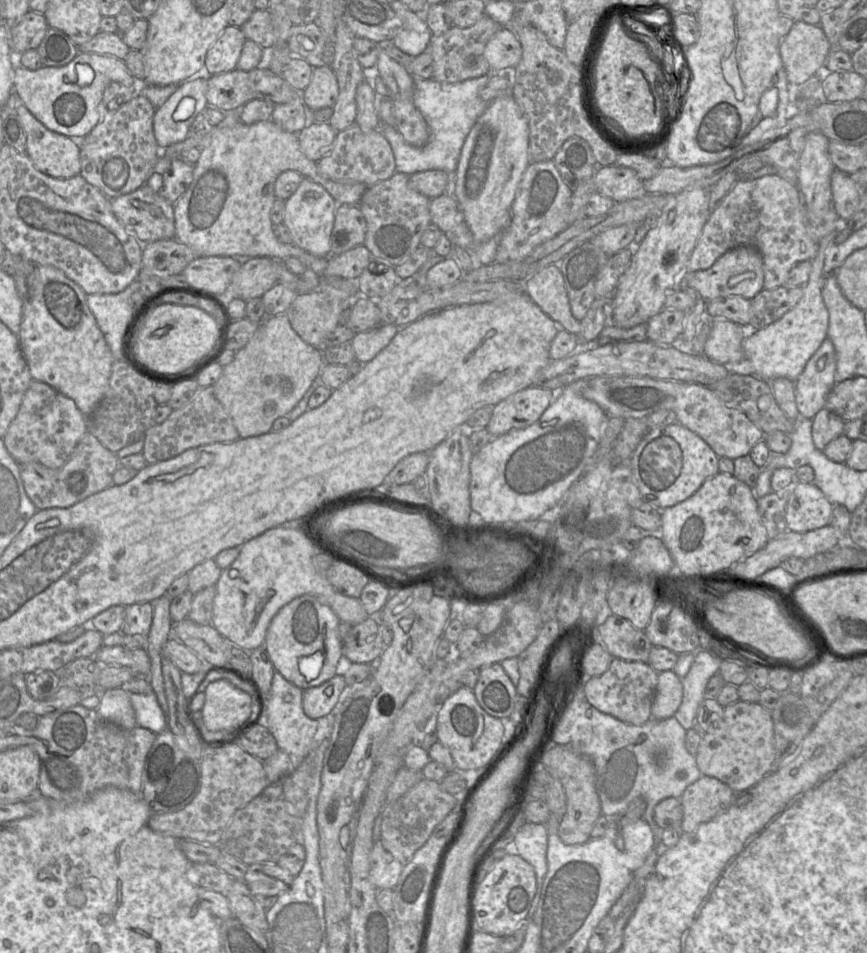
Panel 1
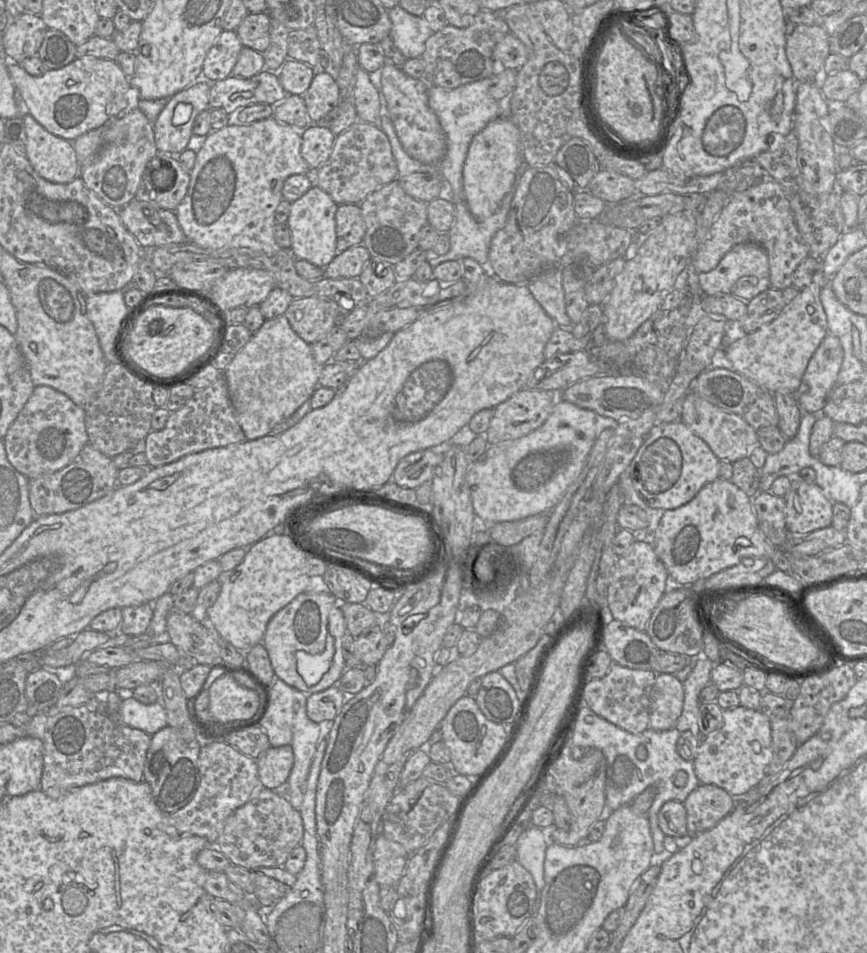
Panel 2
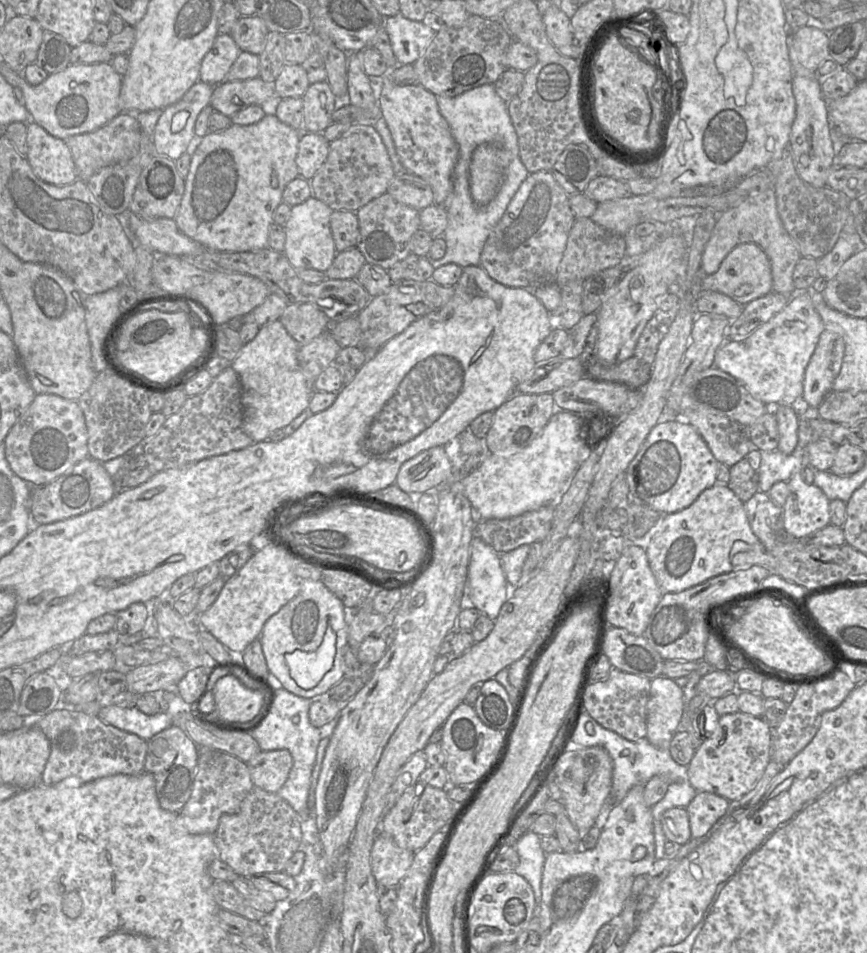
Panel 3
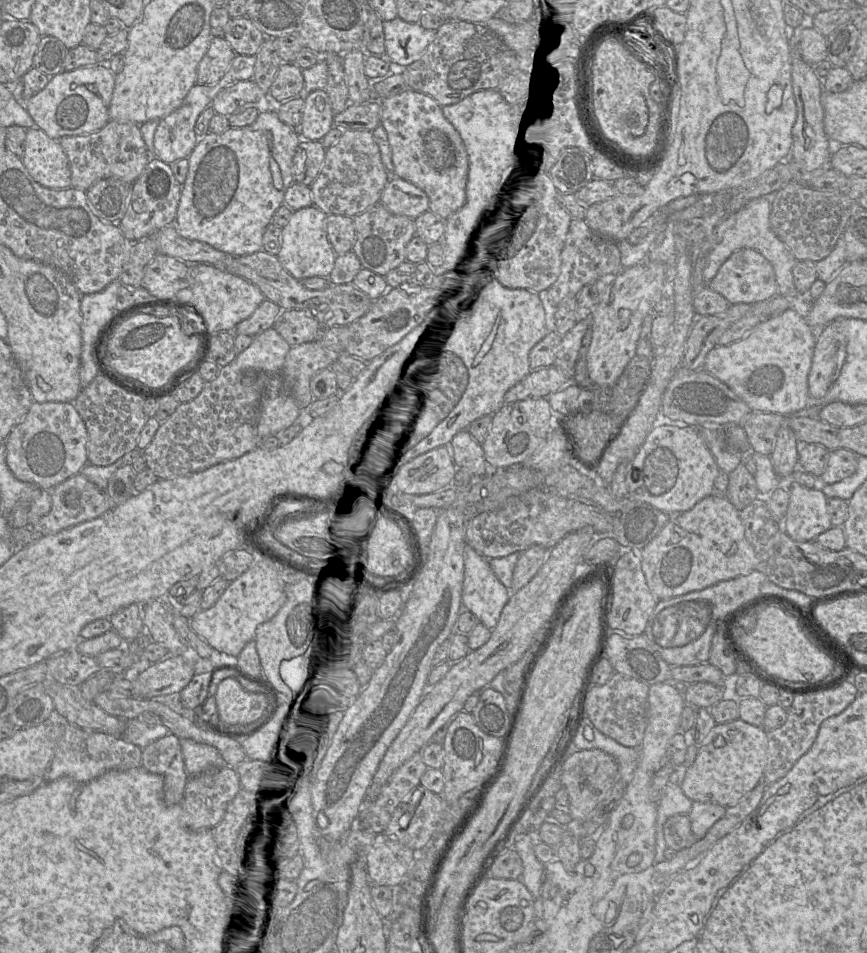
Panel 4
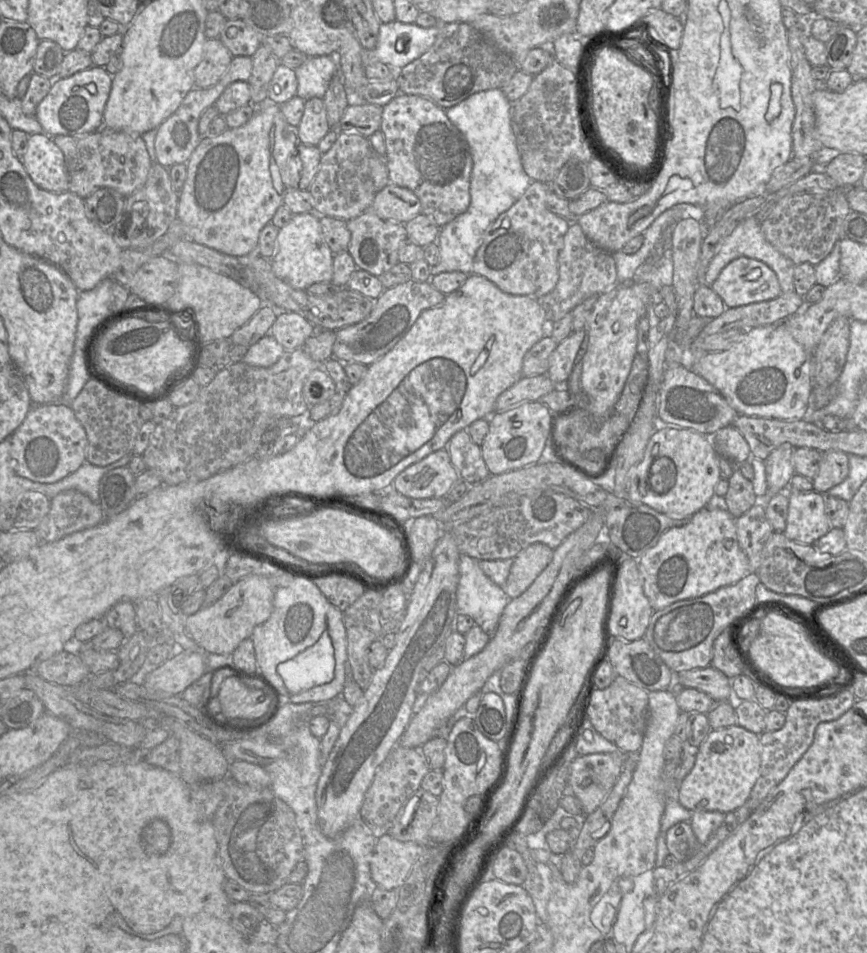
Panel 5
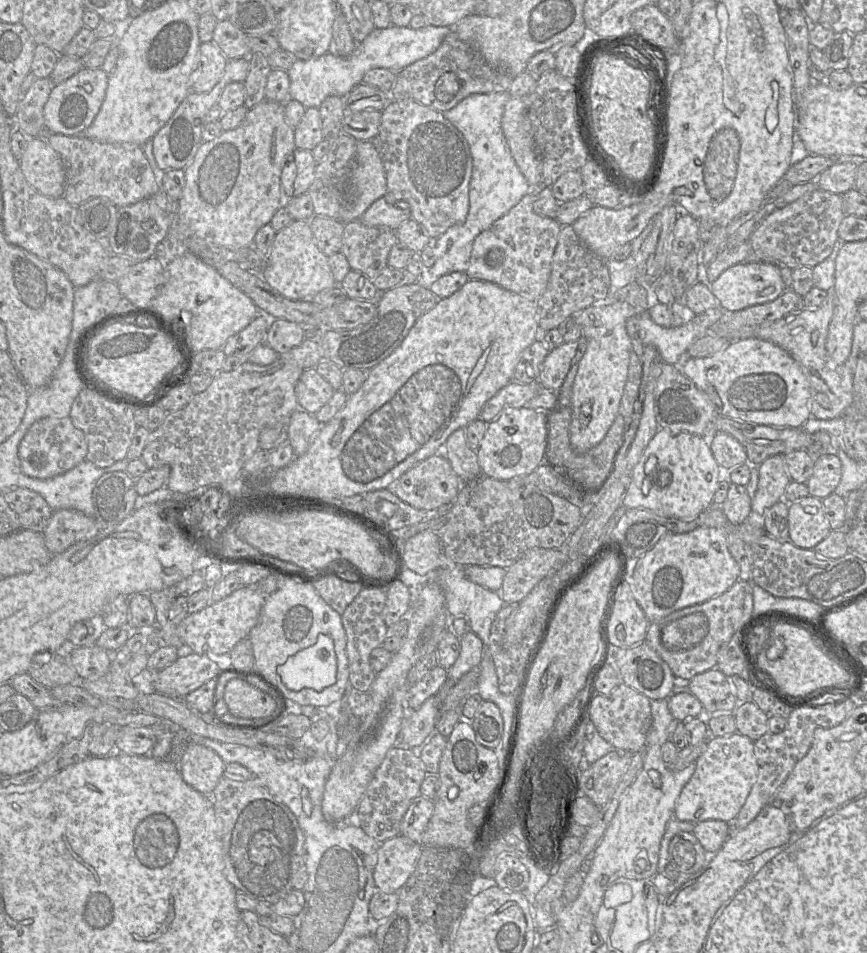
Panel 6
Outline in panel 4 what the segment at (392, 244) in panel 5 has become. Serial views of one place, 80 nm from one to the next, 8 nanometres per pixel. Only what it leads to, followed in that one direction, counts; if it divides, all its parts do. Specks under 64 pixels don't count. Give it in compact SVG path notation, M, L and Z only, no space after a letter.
M380 202L353 219L356 234L352 251L363 268L385 276L406 260L406 247L416 233L414 219L395 215Z

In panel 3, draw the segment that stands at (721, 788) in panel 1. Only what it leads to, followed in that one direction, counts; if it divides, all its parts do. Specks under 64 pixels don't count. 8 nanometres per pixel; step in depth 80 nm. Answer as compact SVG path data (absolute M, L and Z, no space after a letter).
M698 792L686 807L691 838L704 838L726 814L730 801L710 792Z

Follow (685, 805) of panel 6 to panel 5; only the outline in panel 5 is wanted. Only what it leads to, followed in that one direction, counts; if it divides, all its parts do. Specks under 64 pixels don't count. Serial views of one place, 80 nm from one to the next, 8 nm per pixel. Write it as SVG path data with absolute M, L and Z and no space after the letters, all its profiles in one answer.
M738 724L721 729L711 729L695 751L695 764L679 783L678 802L688 810L732 812L744 805L759 777L760 735Z

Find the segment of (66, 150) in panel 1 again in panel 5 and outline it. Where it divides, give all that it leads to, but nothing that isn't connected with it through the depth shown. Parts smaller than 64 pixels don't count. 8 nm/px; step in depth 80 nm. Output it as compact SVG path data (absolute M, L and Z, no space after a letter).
M30 134L22 164L40 188L52 193L69 191L69 176L61 149L47 134Z

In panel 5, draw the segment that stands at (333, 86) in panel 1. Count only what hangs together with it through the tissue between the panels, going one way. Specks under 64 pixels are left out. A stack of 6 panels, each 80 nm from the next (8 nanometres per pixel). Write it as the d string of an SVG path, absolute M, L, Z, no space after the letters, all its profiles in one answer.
M316 97L307 100L304 114L297 126L299 143L317 146L331 129L327 121L324 100Z

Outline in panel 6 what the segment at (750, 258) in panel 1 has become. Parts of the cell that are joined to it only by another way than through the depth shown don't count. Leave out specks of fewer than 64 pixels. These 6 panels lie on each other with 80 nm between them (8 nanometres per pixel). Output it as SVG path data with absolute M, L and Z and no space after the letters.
M746 262L726 269L710 284L710 289L724 311L739 311L774 301L786 290L786 286L778 265L769 262Z

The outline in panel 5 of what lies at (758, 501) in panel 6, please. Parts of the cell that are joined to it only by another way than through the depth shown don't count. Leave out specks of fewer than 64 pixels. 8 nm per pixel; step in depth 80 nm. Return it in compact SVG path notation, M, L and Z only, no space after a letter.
M783 443L764 460L768 487L767 498L787 490L789 481L795 474L791 463L794 448L790 443Z

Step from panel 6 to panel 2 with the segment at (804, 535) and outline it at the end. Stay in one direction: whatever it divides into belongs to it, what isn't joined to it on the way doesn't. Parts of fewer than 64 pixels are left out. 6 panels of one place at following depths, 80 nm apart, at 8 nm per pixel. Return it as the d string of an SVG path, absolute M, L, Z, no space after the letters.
M799 475L792 478L789 492L785 496L785 520L789 534L808 534L832 525L833 502L815 483L804 481Z

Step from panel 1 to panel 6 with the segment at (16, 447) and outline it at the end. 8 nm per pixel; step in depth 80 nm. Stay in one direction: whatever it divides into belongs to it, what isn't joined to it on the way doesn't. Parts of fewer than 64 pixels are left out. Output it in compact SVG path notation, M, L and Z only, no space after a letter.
M70 417L39 419L28 429L18 448L23 473L38 479L49 479L73 469L86 460L87 452L85 435Z

